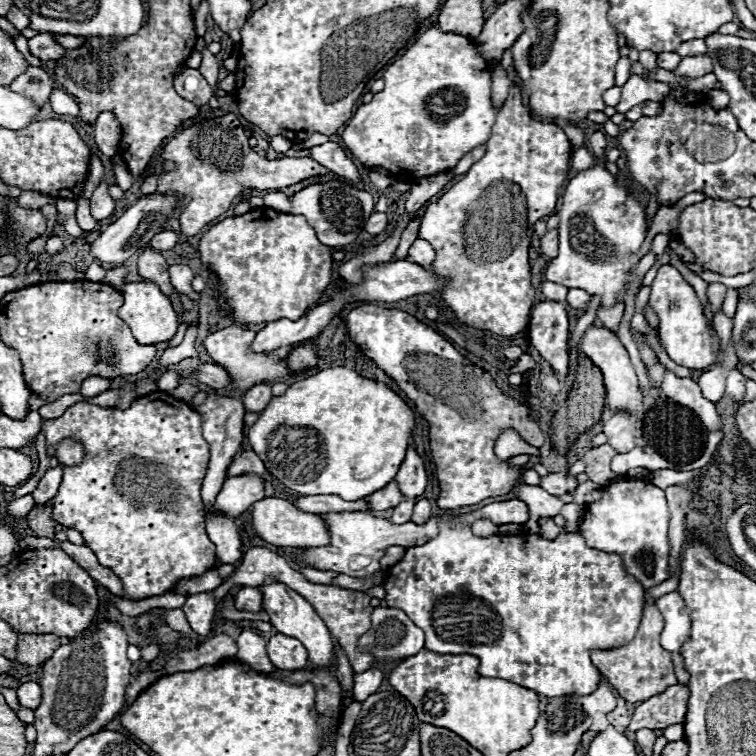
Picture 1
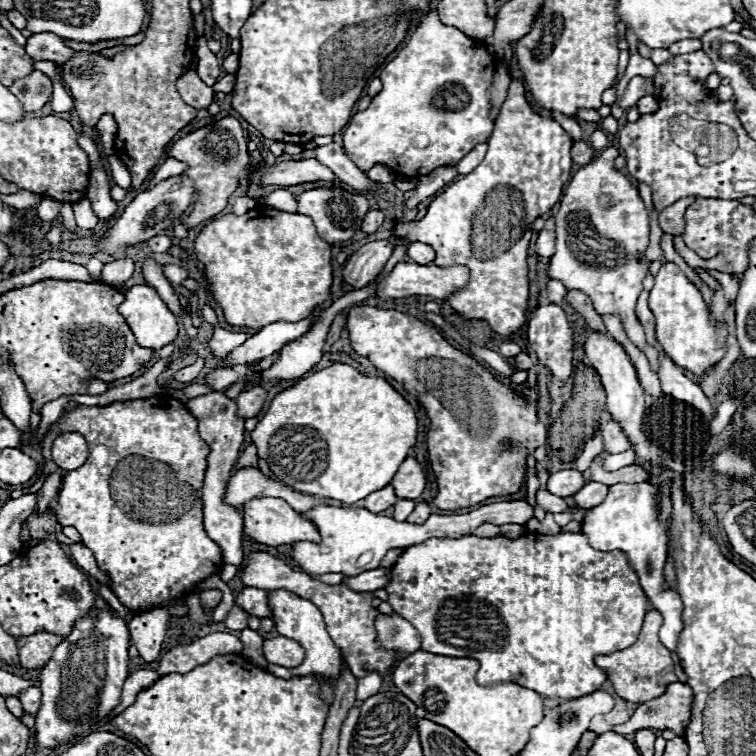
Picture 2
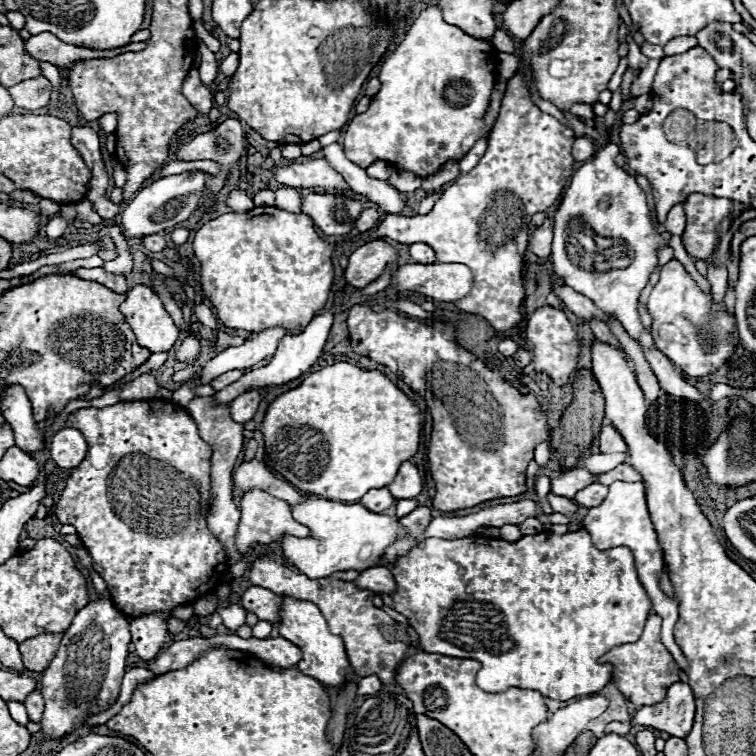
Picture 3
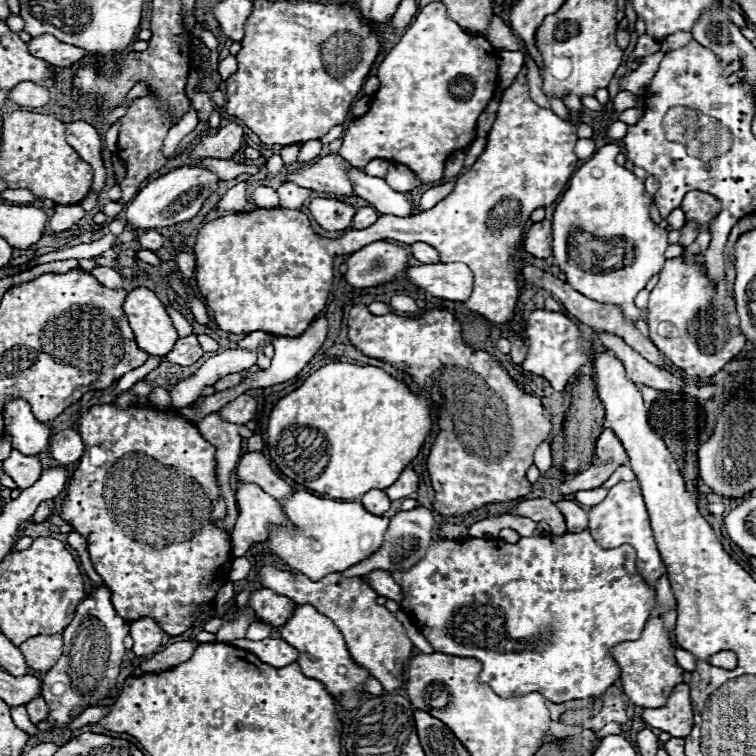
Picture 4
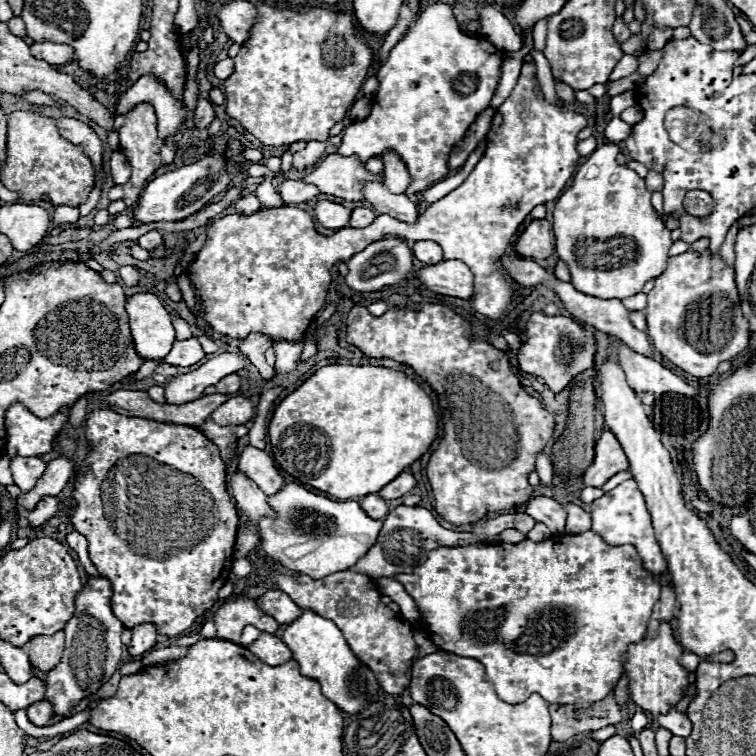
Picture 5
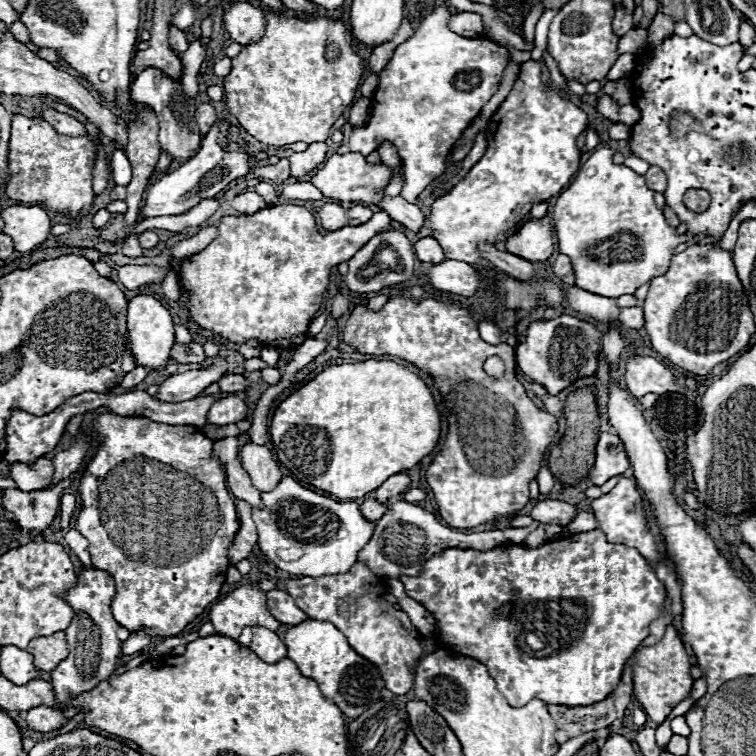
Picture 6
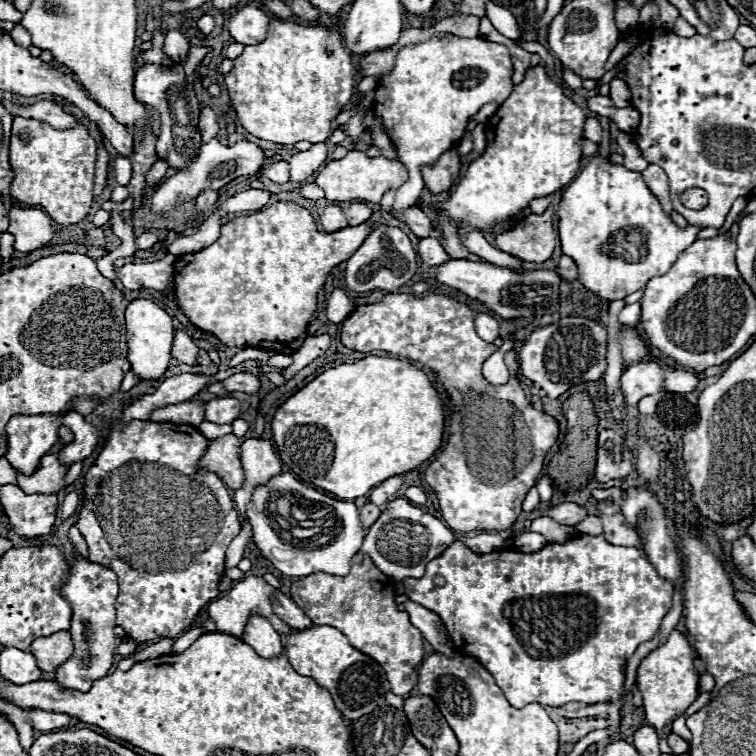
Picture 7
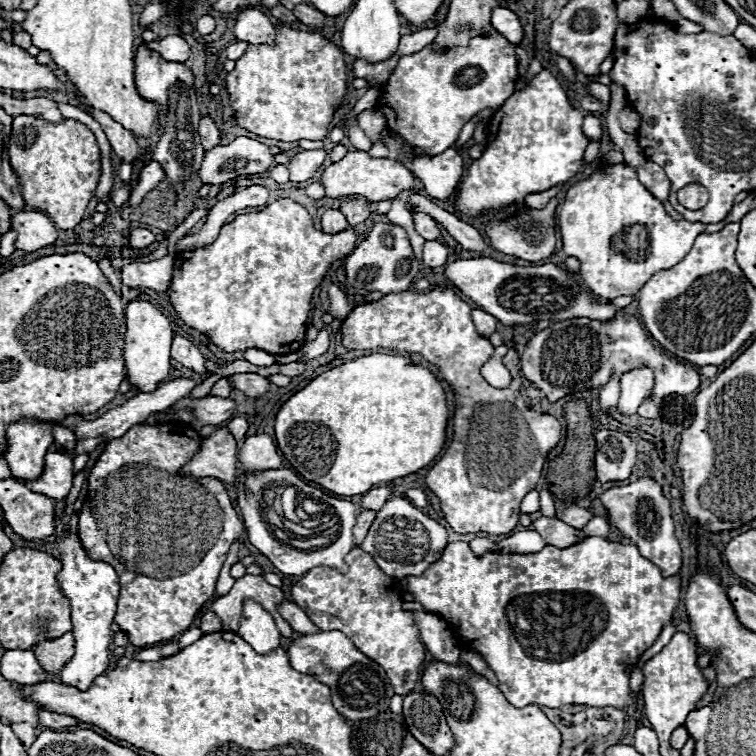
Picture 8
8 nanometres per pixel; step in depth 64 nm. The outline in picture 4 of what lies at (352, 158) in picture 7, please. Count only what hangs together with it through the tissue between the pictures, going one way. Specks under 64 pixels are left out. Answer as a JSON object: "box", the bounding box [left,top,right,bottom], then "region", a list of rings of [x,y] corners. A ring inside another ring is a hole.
{"box":[284,156,354,196],"region":[[[324,156],[316,160],[312,166],[298,168],[296,172],[286,172],[284,182],[294,182],[296,186],[318,190],[318,192],[354,196],[346,168],[348,168],[348,162],[344,158]]]}

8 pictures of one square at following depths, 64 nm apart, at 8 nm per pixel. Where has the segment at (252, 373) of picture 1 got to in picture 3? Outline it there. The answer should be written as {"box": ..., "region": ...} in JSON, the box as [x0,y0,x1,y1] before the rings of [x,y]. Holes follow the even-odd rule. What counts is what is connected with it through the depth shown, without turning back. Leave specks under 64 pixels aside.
{"box":[214,330,244,350],"region":[[[216,330],[216,344],[214,346],[218,350],[226,350],[226,348],[230,348],[234,344],[242,344],[242,340],[244,338],[240,338],[240,336],[232,336],[232,334],[226,334],[222,330]]]}

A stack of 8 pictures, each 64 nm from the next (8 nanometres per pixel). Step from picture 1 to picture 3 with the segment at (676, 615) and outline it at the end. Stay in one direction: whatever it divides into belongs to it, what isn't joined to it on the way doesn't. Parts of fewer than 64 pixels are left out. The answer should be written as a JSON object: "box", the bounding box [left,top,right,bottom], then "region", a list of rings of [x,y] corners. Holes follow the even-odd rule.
{"box":[584,482,688,670],"region":[[[628,482],[612,484],[606,500],[600,506],[594,506],[588,510],[588,514],[584,518],[584,530],[590,534],[592,544],[598,550],[610,550],[610,548],[618,548],[618,546],[628,546],[632,550],[634,560],[636,560],[636,568],[638,568],[638,578],[652,600],[654,612],[658,616],[662,616],[662,632],[660,632],[662,642],[670,650],[670,654],[674,656],[676,664],[682,670],[686,670],[688,662],[674,642],[674,626],[678,622],[678,600],[666,596],[660,590],[660,572],[664,570],[664,554],[662,554],[662,548],[658,542],[658,534],[654,530],[654,524],[650,520],[644,484],[642,482],[638,482],[638,484],[628,484]]]}

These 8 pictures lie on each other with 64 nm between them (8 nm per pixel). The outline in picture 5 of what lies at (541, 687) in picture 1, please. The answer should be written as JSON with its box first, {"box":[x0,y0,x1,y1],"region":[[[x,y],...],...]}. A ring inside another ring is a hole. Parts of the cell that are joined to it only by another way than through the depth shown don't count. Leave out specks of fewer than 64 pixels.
{"box":[394,532,660,704],"region":[[[584,532],[584,534],[556,534],[548,536],[542,542],[532,542],[532,540],[522,540],[518,544],[470,544],[470,546],[442,546],[436,550],[428,552],[428,560],[414,568],[412,574],[398,574],[394,576],[400,584],[404,584],[406,592],[414,598],[418,604],[418,610],[422,612],[422,618],[426,622],[430,640],[444,652],[458,654],[464,658],[476,658],[478,662],[484,664],[486,668],[486,680],[490,680],[496,688],[496,694],[510,702],[524,702],[530,694],[540,694],[544,700],[550,704],[584,704],[584,702],[598,702],[606,694],[610,694],[616,686],[616,682],[622,676],[622,658],[626,652],[626,646],[632,642],[640,642],[646,634],[646,626],[652,614],[654,604],[660,598],[660,584],[652,578],[650,572],[642,568],[642,560],[636,552],[634,546],[608,546],[600,536],[594,532]]]}

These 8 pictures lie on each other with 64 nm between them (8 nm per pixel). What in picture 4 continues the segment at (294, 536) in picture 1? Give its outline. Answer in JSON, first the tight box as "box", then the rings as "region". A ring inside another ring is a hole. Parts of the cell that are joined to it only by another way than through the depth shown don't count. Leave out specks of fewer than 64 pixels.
{"box":[230,484,290,556],"region":[[[238,484],[238,522],[230,534],[232,554],[244,556],[254,542],[266,542],[272,526],[288,526],[290,520],[284,514],[282,504],[270,494],[262,492],[256,484]]]}

